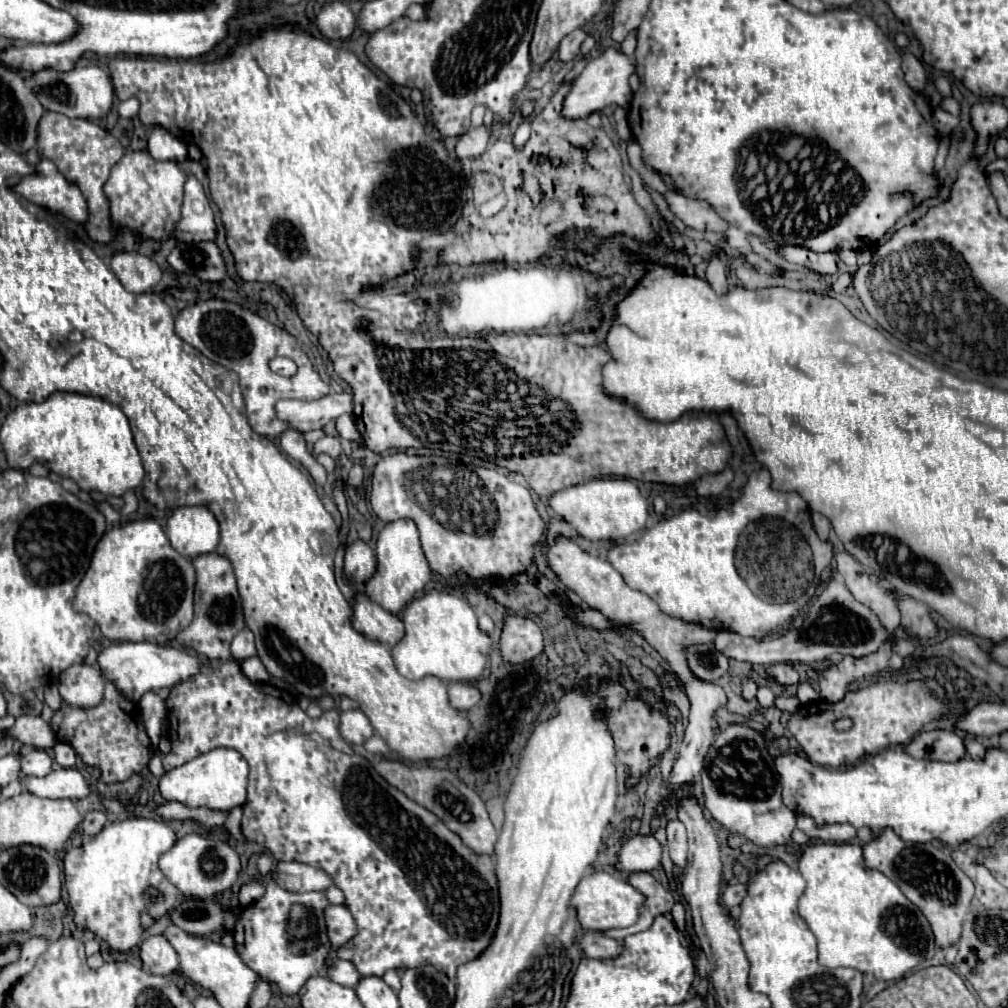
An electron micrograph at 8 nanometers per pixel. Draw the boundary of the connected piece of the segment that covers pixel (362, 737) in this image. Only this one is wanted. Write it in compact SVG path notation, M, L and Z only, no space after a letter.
M360 709L342 711L340 713L340 735L350 745L364 745L374 735L374 727Z

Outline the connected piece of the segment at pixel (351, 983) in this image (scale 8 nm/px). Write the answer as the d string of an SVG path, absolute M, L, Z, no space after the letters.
M336 959L330 969L328 969L328 977L334 981L334 983L340 983L344 987L356 987L358 985L358 979L362 977L358 973L358 969L352 965L352 963L346 963L344 959Z

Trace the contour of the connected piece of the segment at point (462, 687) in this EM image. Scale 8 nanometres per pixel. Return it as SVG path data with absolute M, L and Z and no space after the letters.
M448 683L448 695L450 695L450 703L462 711L468 711L478 703L478 699L482 699L478 687L466 683Z

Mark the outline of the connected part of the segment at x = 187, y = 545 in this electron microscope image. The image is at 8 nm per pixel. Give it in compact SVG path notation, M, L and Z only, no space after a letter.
M180 507L168 519L166 535L172 543L172 547L180 555L186 555L186 557L194 559L196 555L216 551L216 547L220 543L220 525L218 525L218 519L214 517L214 513L208 507Z

